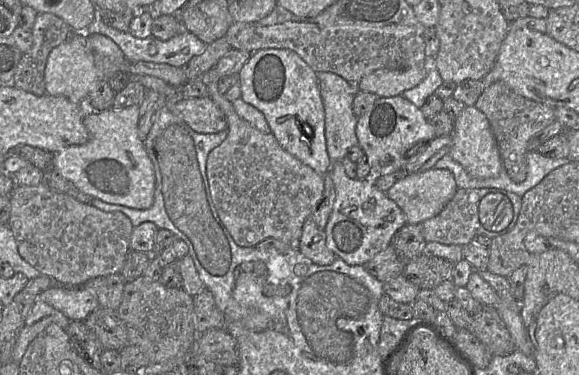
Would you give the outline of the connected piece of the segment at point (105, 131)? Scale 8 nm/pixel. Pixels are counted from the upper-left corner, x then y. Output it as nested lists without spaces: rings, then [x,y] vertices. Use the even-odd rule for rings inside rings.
[[[133,105],[122,110],[94,112],[87,110],[83,124],[89,133],[89,140],[83,145],[69,146],[53,153],[53,171],[70,181],[81,192],[109,204],[122,205],[133,209],[146,210],[154,203],[156,176],[144,141],[139,137],[140,106]]]

